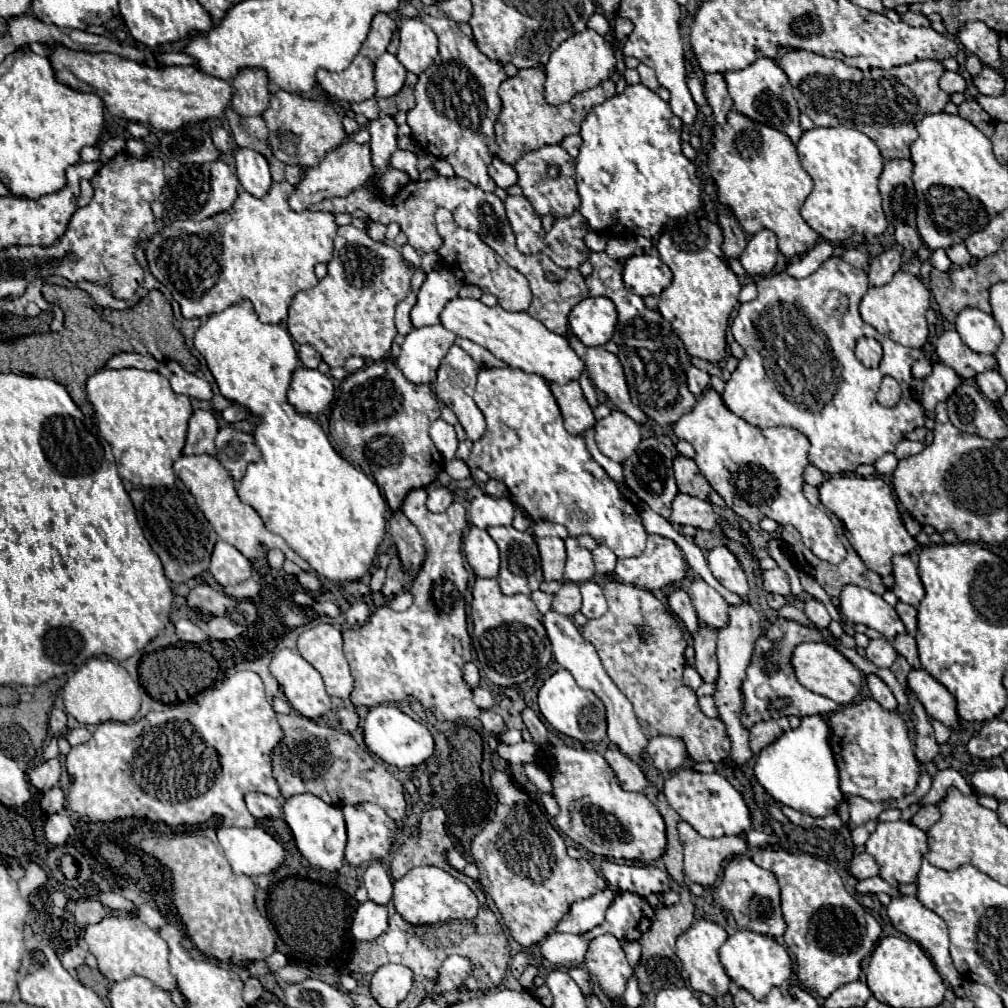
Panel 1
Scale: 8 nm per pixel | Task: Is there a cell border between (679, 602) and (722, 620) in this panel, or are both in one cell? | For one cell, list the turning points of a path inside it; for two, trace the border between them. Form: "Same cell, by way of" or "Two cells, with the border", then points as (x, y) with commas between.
Two cells, with the border (685, 588), (686, 593), (688, 593), (688, 595), (690, 596), (693, 606), (695, 607), (701, 626)

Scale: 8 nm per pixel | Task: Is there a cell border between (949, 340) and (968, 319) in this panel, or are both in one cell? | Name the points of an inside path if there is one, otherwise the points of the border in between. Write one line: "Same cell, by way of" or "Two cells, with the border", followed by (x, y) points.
Two cells, with the border (955, 329), (960, 334), (962, 341), (968, 347), (970, 347), (972, 351), (975, 351), (976, 353), (981, 353), (982, 355), (995, 356)

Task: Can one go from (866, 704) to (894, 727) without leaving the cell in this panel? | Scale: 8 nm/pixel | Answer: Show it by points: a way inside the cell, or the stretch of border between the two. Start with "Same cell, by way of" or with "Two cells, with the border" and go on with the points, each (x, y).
Same cell, by way of (878, 710), (895, 726)

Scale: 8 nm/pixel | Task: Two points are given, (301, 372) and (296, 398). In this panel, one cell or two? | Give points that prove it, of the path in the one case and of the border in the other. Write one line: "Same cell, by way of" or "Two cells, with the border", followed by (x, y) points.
Same cell, by way of (297, 398)

